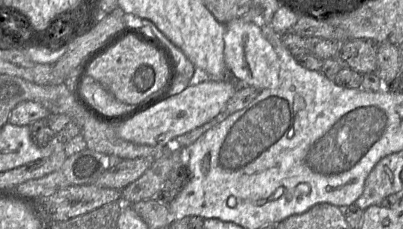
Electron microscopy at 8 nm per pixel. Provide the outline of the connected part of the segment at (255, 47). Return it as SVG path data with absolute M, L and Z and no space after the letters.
M234 19L226 24L224 34L224 61L230 76L238 85L252 86L258 90L275 88L279 84L280 63L259 25Z

